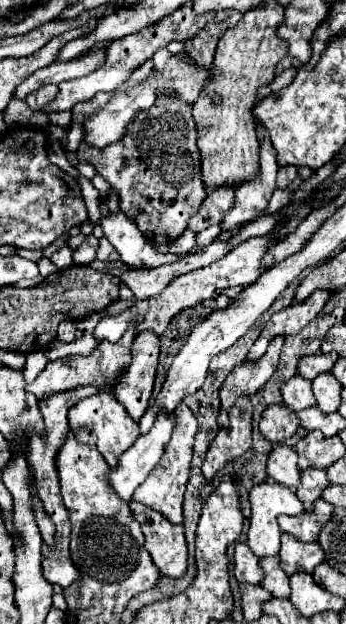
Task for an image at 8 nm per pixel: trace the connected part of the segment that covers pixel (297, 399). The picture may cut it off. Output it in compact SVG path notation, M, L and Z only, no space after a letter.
M299 375L289 379L289 383L283 383L281 395L283 395L285 405L291 411L301 411L301 409L307 409L307 407L315 405L315 395L311 391L311 381L307 381Z

